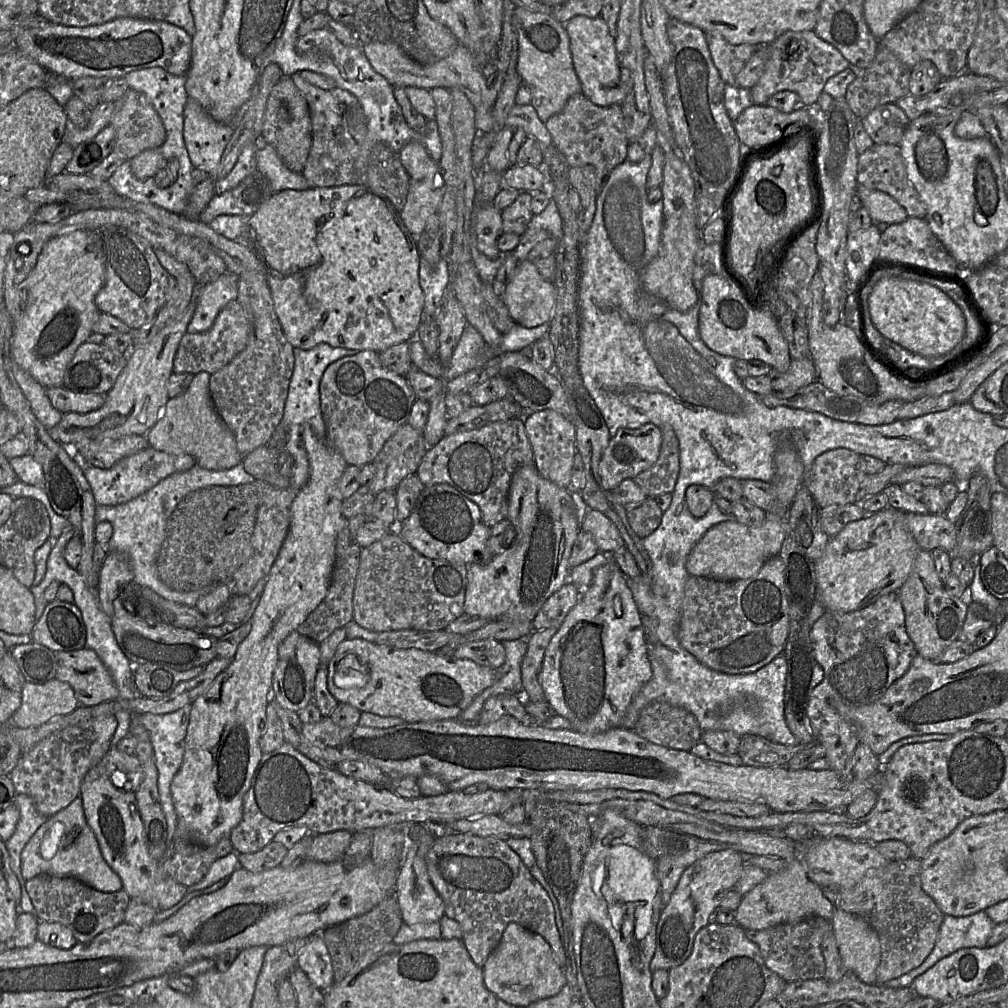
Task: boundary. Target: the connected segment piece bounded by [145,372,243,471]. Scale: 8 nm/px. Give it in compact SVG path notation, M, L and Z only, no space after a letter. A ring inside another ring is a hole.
M200 372L194 378L185 393L180 396L170 398L156 423L148 430L145 437L150 447L155 450L169 454L188 454L195 459L195 463L208 470L226 470L240 462L243 457L237 449L236 439L233 432L225 424L217 413L209 390L211 374Z

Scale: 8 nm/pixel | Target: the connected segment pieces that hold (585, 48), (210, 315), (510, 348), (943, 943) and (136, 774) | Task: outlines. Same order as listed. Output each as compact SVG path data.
M576 16L564 24L569 36L573 67L581 84L581 93L593 104L606 107L621 105L624 91L620 84L620 68L615 38L609 34L606 22L600 17Z
M225 272L214 282L198 286L196 283L196 308L187 327L189 333L209 330L219 312L238 297L239 276Z
M549 323L535 328L525 328L519 324L514 324L506 334L502 335L501 343L496 349L492 350L487 347L487 357L521 351L542 338L548 331Z
M985 911L963 917L944 915L935 946L925 961L917 968L882 985L890 988L911 988L915 978L959 949L987 947L994 925Z
M111 746L102 762L108 764L110 780L115 786L125 791L137 791L143 780L143 769L135 754L128 755Z

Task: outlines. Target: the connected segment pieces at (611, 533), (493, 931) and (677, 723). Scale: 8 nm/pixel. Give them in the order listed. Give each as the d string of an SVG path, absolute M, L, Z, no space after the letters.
M588 508L585 511L581 529L593 536L599 552L611 554L625 546L615 524L597 510Z
M447 832L434 840L426 854L426 865L430 881L444 902L444 915L456 920L462 927L462 940L471 959L478 967L482 968L485 965L490 954L499 945L507 925L516 923L542 936L550 945L558 964L565 972L566 955L555 922L551 899L542 885L531 875L520 856L504 840Z
M659 701L650 702L640 711L632 730L653 744L683 751L701 742L703 733L694 714Z

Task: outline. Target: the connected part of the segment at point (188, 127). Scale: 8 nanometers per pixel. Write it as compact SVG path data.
M188 98L184 109L183 138L195 168L215 178L233 131L234 127L214 121L196 100Z

